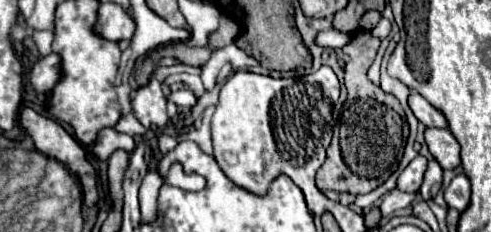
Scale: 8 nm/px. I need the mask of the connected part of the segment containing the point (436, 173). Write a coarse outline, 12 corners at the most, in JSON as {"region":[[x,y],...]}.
{"region":[[428,160],[420,186],[424,200],[434,198],[442,184],[442,168]]}

